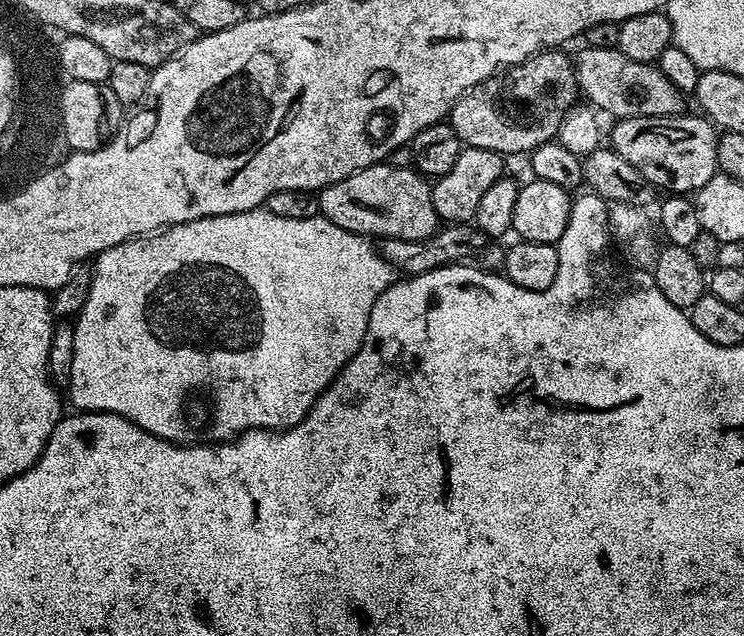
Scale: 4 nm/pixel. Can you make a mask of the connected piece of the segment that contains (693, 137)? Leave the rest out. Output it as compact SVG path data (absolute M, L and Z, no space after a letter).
M688 115L616 120L613 123L610 147L619 156L626 158L626 162L630 162L630 166L634 166L634 170L638 170L643 174L648 179L648 183L657 189L668 188L664 190L672 194L695 194L702 186L706 186L706 182L710 182L712 176L717 175L716 159L718 158L718 150L716 149L716 137L718 132L712 121L703 115Z

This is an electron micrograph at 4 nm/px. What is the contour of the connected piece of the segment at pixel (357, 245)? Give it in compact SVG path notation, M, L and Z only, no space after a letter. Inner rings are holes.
M261 206L251 208L249 212L207 216L194 222L173 224L147 238L133 238L100 253L94 260L90 298L86 298L86 306L74 320L74 366L66 389L67 395L72 395L73 409L113 412L134 422L142 430L173 442L198 442L205 434L207 437L202 439L223 442L249 432L251 428L293 428L304 420L306 413L316 405L316 399L332 385L332 379L362 347L370 310L374 310L374 302L378 302L380 295L394 283L392 264L375 247L372 249L372 244L371 239L359 232L342 230L342 226L334 226L334 222L324 216L278 218L278 214Z

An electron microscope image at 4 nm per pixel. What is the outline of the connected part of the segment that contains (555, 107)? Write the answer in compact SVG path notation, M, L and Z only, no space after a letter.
M560 50L539 52L529 60L497 71L496 75L486 78L481 84L464 93L462 98L458 98L450 113L450 123L458 134L461 145L494 150L501 154L509 154L508 152L531 154L538 146L555 141L562 114L568 112L581 95L573 57L563 56L562 53Z

